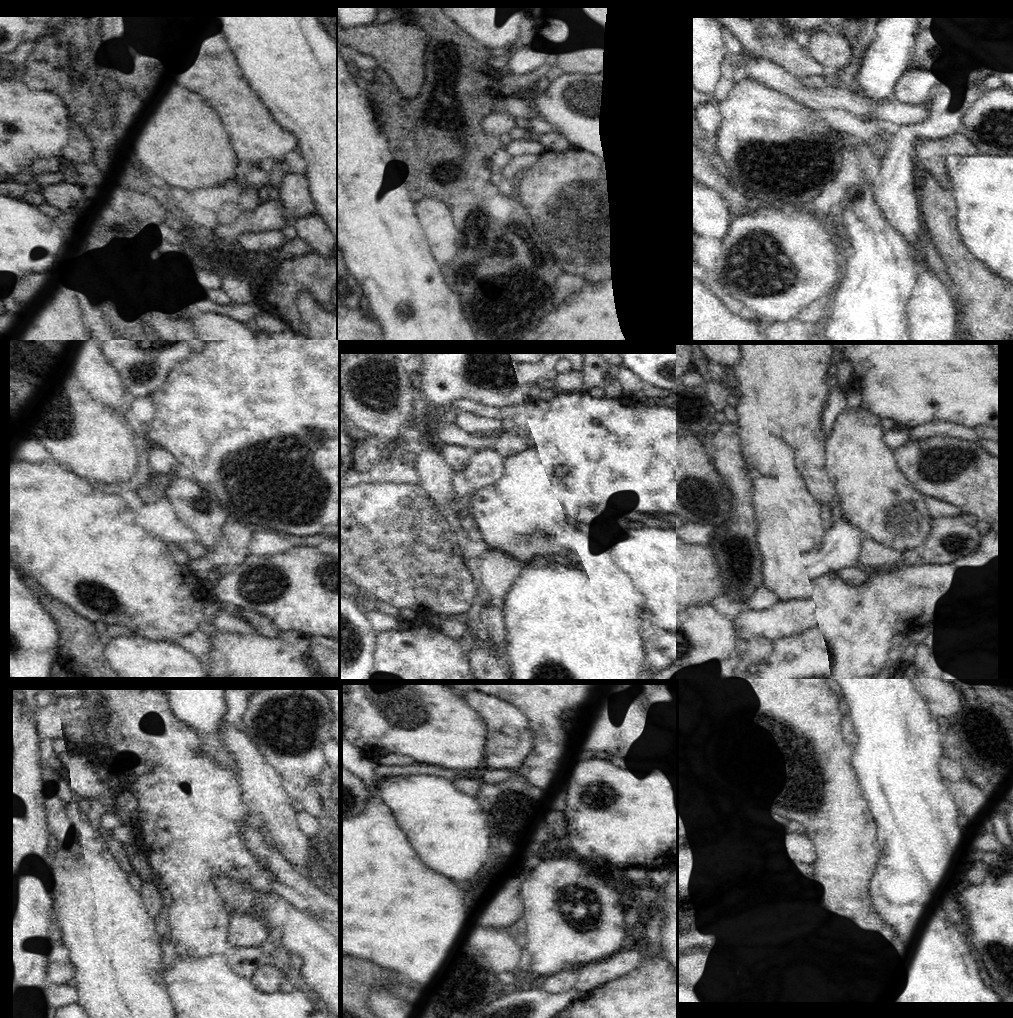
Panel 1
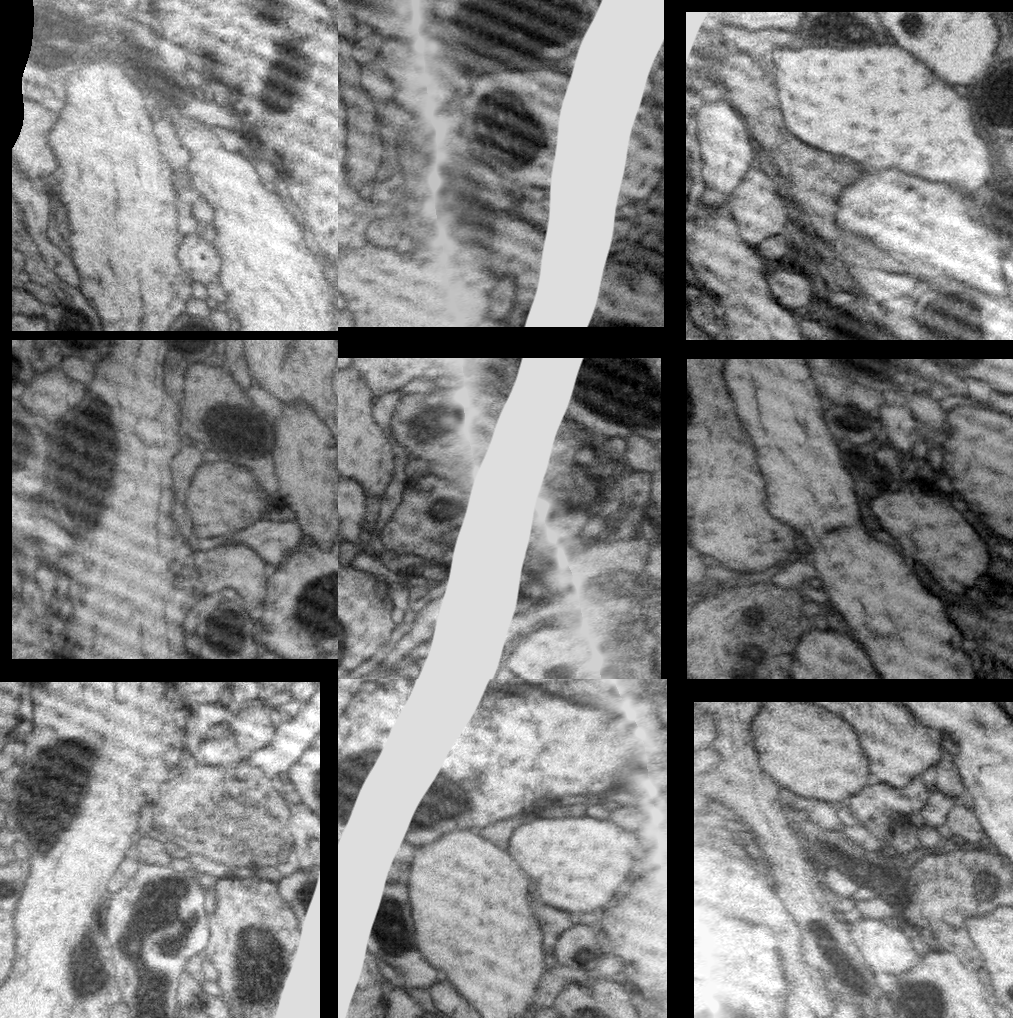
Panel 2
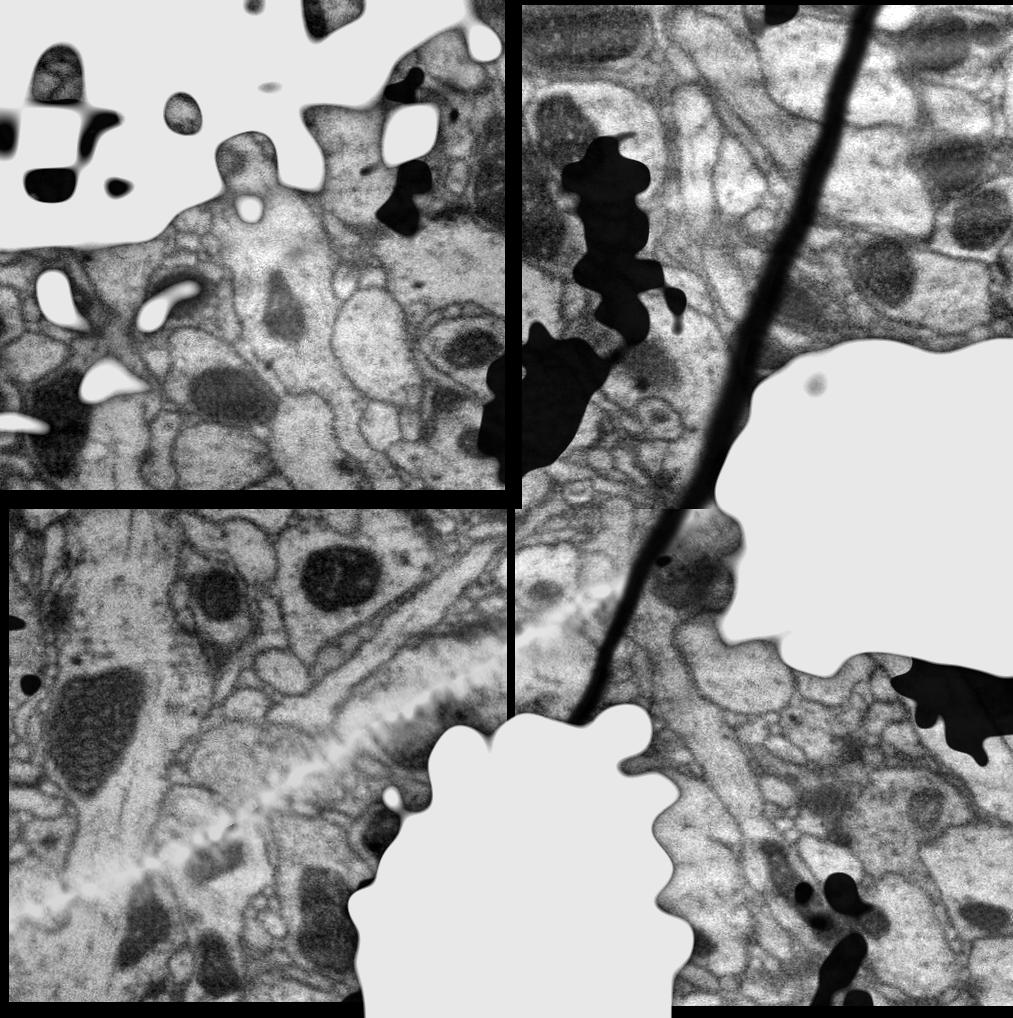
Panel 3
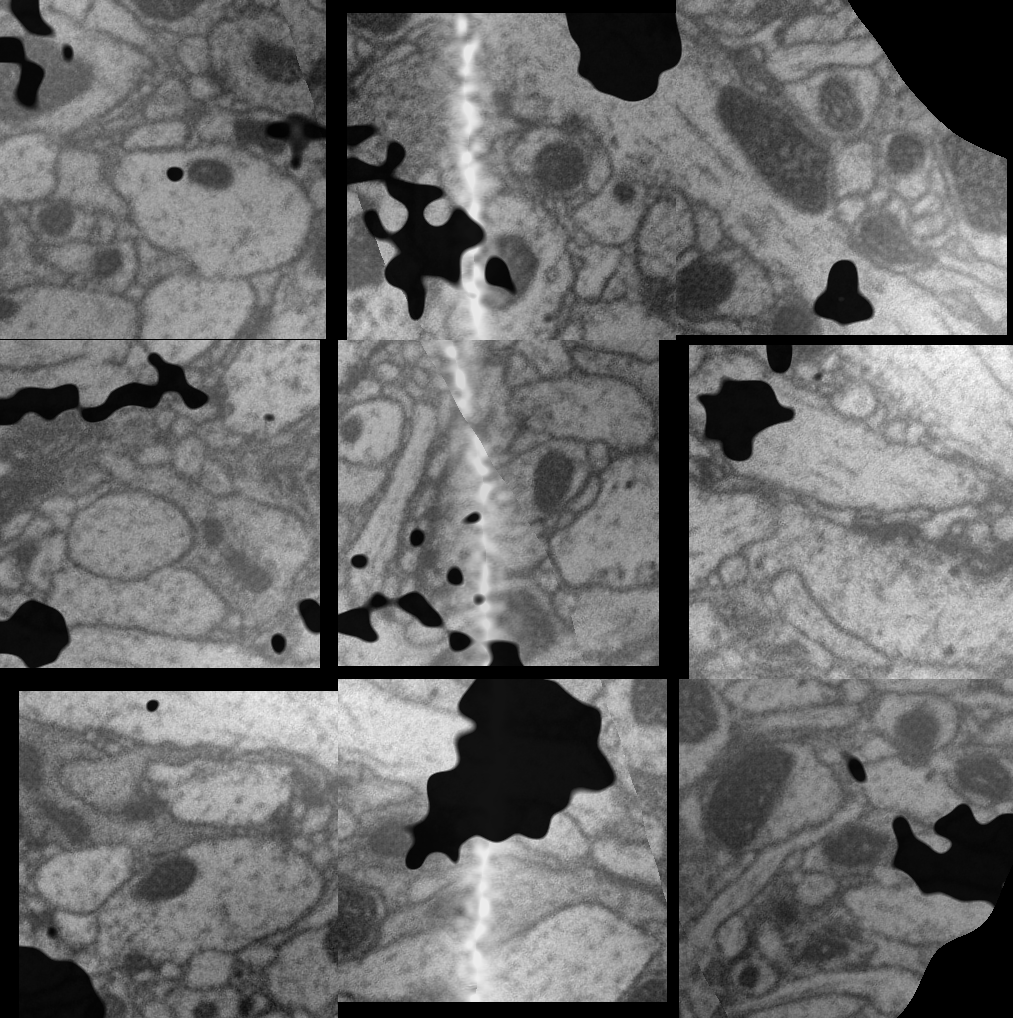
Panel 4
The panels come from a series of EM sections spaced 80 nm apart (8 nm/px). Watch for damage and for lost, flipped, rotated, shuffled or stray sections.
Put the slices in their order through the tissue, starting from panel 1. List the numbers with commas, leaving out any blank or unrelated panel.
1, 4, 2, 3

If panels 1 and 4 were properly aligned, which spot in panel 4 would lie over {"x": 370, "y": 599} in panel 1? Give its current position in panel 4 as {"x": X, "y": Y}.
{"x": 386, "y": 60}

